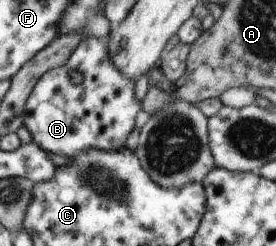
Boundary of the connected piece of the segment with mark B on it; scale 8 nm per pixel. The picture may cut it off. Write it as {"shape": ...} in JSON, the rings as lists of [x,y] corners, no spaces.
{"shape":[[[84,37],[76,46],[72,56],[60,68],[53,68],[43,74],[34,85],[26,100],[23,124],[32,135],[32,140],[46,152],[64,154],[69,158],[82,150],[120,150],[126,147],[126,140],[134,130],[136,114],[142,108],[142,101],[135,96],[136,81],[126,78],[108,56],[108,44],[103,39]]]}

